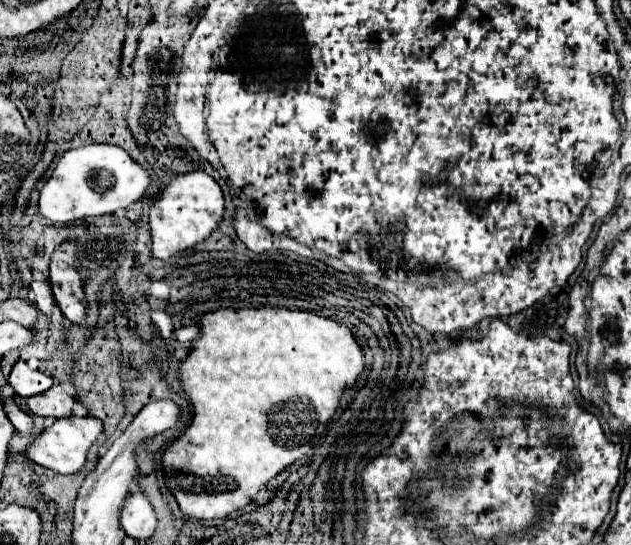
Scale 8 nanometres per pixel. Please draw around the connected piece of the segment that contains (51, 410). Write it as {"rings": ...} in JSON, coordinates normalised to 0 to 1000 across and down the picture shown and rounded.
{"rings":[[[84,706],[71,721],[62,721],[62,725],[43,732],[43,747],[52,761],[84,765],[84,769],[113,761],[116,743],[119,743],[119,728],[103,721],[103,714],[97,706]]]}

